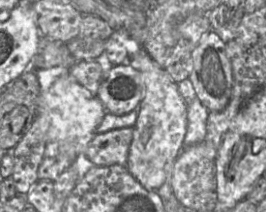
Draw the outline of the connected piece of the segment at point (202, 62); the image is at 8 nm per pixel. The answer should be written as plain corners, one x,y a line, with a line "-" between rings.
210,30
192,51
189,79
201,103
209,112
223,110
233,88
233,70
226,53
226,43

